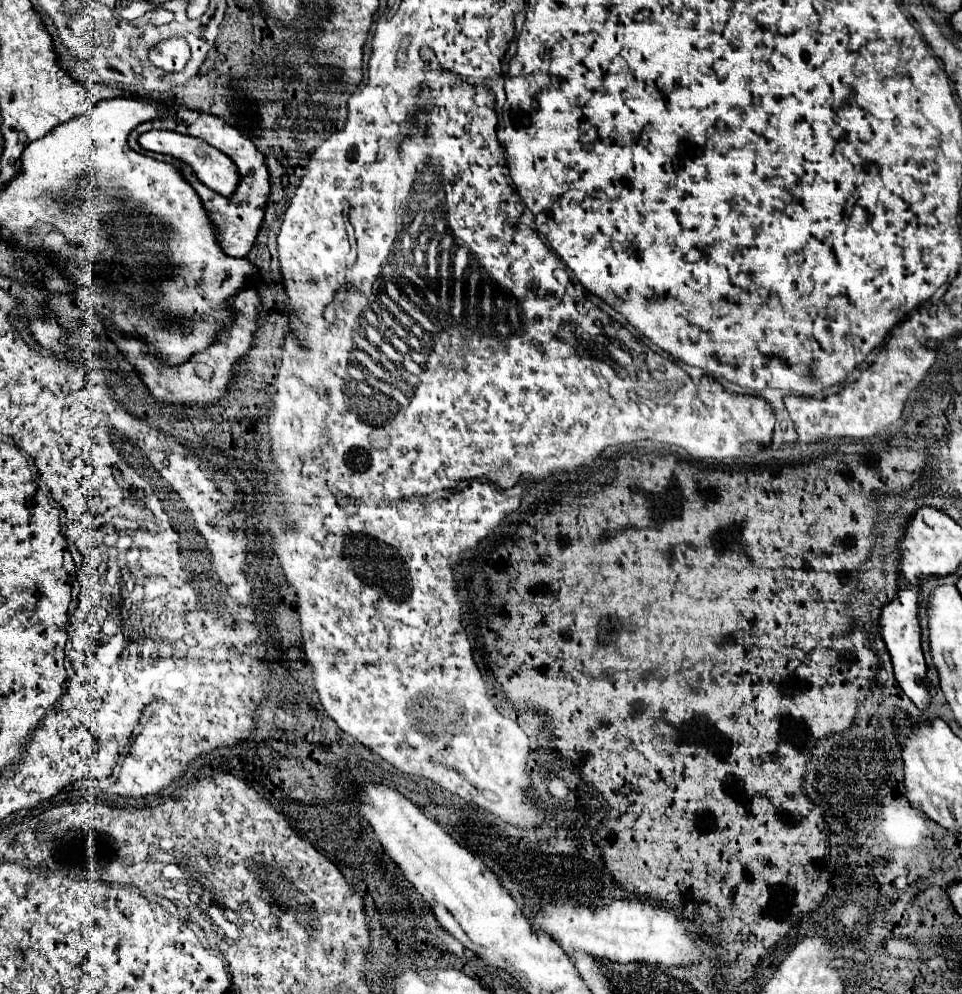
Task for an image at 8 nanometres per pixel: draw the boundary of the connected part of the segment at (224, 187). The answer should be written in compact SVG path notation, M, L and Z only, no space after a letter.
M150 130L150 132L144 132L140 138L138 138L140 146L144 150L150 150L150 152L158 152L158 154L166 154L166 156L172 156L176 160L182 160L186 162L192 172L196 174L196 178L212 188L214 192L218 194L224 194L224 196L230 196L234 192L234 186L238 184L238 168L234 166L234 162L222 154L220 150L216 150L214 146L206 144L204 140L200 138L192 138L192 136L184 136L184 134L178 134L178 132L168 132L168 130Z

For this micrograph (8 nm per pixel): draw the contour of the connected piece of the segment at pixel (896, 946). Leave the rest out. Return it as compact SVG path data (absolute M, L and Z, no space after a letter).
M890 938L884 944L886 952L894 958L910 958L916 960L918 958L918 950L914 948L914 944L910 940L902 940L902 938Z

